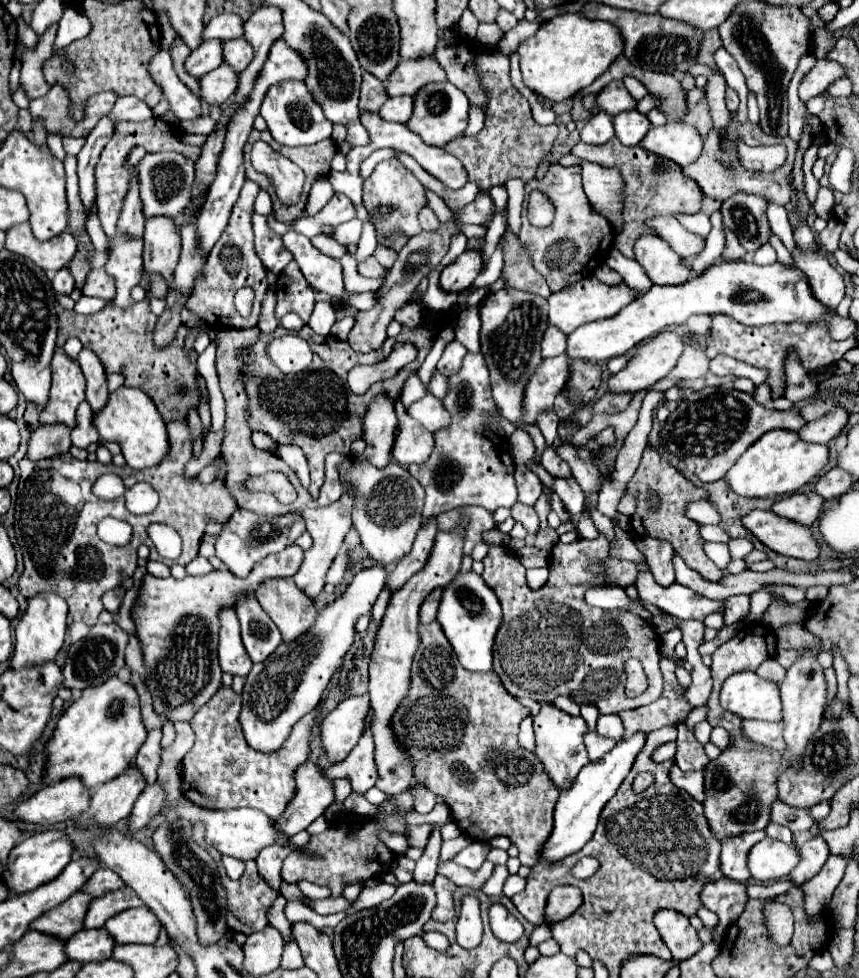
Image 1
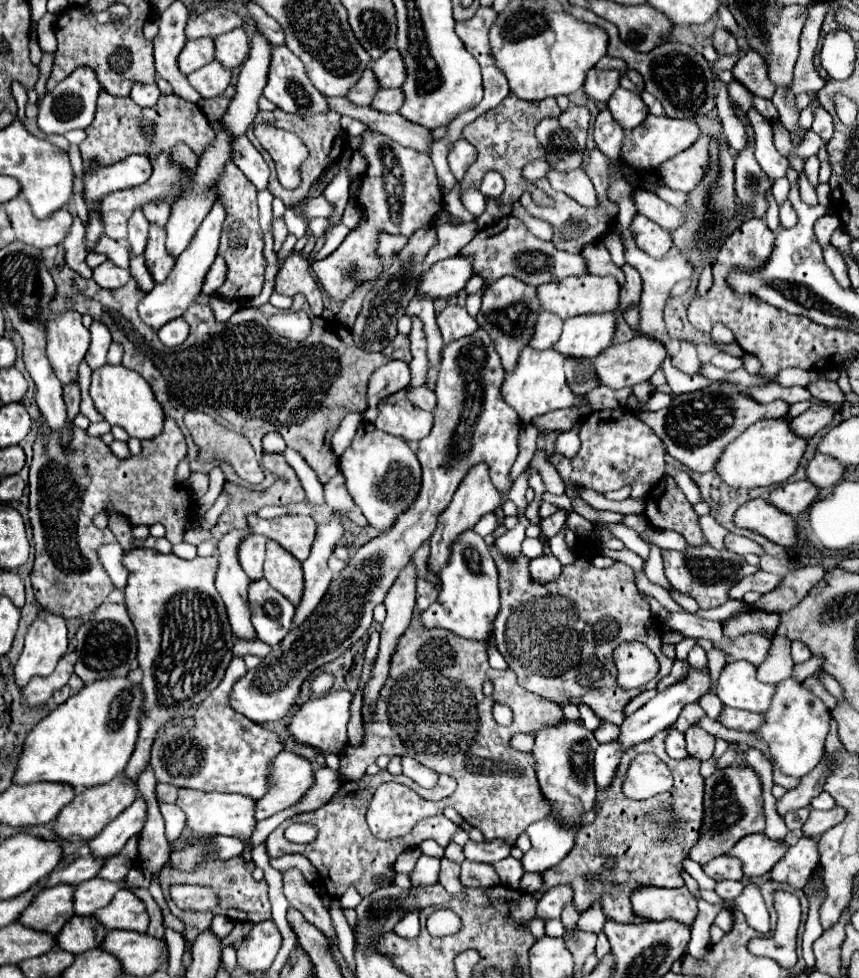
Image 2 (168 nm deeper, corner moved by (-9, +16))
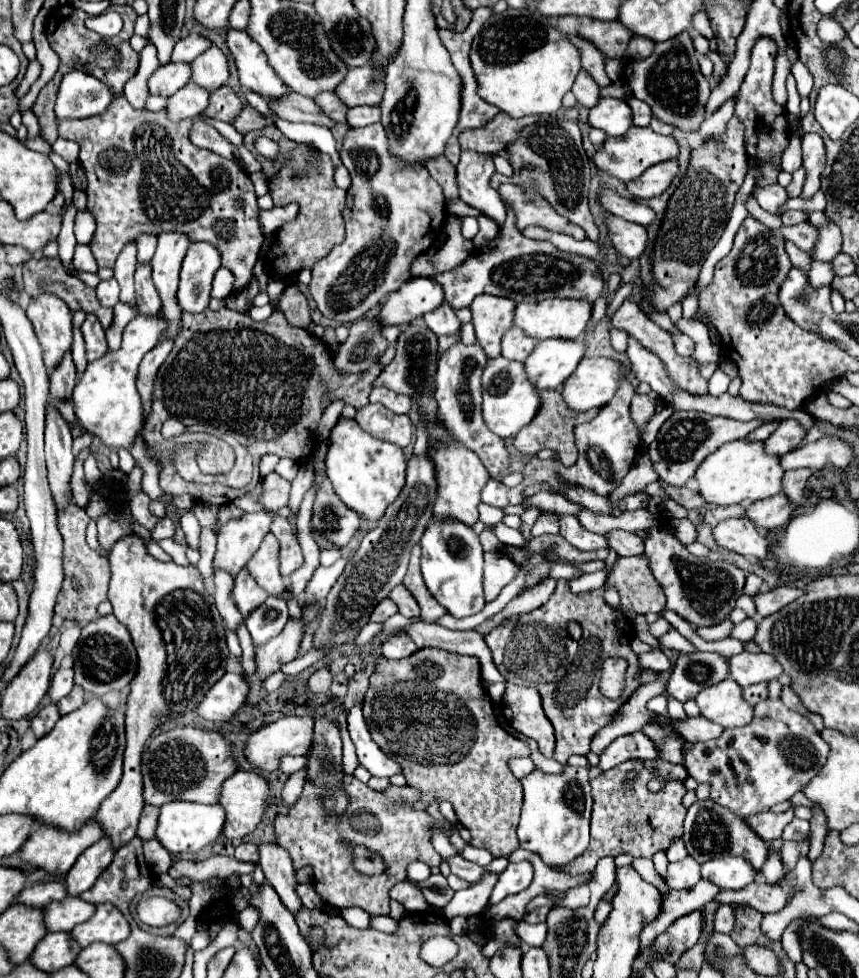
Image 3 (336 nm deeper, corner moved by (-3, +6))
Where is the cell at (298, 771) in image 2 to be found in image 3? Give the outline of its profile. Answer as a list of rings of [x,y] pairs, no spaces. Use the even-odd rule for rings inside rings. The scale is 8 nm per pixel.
[[[254,770],[232,774],[220,790],[218,804],[226,812],[222,834],[230,840],[250,834],[272,804],[270,786]]]

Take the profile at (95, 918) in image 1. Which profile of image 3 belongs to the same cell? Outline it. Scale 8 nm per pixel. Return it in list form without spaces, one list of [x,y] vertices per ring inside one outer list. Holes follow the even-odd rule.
[[[64,898],[62,902],[50,902],[44,908],[44,926],[48,932],[68,932],[76,924],[86,922],[94,914],[96,906],[82,902],[82,898]]]

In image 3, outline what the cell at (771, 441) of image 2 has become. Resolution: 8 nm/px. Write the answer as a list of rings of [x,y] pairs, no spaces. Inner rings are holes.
[[[734,440],[722,444],[716,452],[704,458],[704,462],[694,472],[698,484],[698,494],[718,506],[732,504],[752,504],[764,498],[770,498],[782,490],[782,466],[778,466],[778,456],[770,456],[762,450],[762,442]]]

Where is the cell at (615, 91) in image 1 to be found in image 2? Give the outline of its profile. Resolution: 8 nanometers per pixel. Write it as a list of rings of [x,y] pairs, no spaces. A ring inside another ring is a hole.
[[[590,70],[584,82],[584,90],[590,98],[598,100],[598,102],[608,102],[612,98],[612,94],[616,92],[616,88],[620,88],[620,78],[624,76],[624,72],[620,70]]]

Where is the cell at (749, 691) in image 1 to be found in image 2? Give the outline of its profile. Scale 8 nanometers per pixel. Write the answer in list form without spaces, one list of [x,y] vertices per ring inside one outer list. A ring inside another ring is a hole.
[[[738,660],[724,668],[718,680],[716,696],[724,706],[744,708],[750,712],[766,712],[776,694],[776,684],[764,684],[756,678],[756,666]]]

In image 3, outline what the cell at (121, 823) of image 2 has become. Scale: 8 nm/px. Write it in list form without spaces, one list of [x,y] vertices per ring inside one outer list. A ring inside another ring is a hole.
[[[106,838],[86,848],[64,878],[68,896],[80,896],[82,892],[90,890],[102,870],[106,870],[106,866],[112,862],[112,858],[114,850],[110,850],[110,842],[106,842]]]

